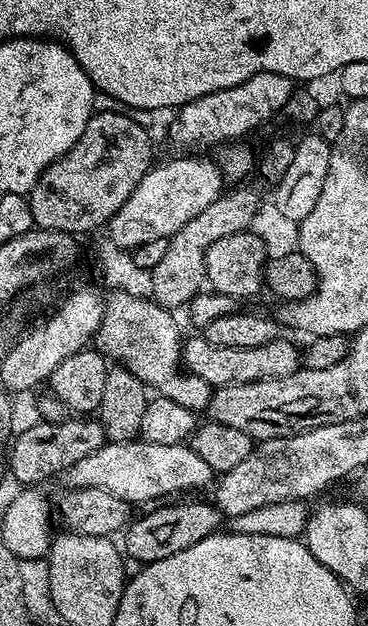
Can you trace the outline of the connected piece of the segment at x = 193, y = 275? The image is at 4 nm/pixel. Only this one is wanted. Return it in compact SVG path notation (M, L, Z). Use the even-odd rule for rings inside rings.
M239 189L236 193L224 192L212 205L205 207L201 215L189 219L181 231L169 238L169 251L157 267L149 270L151 277L150 296L164 309L178 310L178 305L190 306L191 300L204 292L207 285L205 257L209 255L209 247L217 243L217 239L225 239L234 233L241 233L252 228L251 220L259 213L259 197L251 189Z

